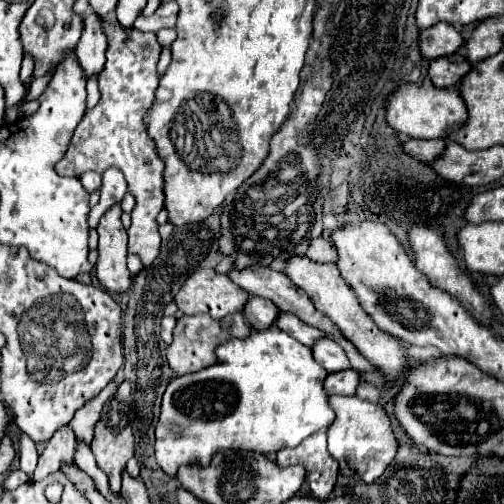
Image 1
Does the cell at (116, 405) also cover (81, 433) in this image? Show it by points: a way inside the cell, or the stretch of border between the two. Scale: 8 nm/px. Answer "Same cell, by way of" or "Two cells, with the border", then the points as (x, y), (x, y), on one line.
Two cells, with the border (89, 444), (92, 442), (95, 433), (95, 426), (101, 419), (103, 406), (106, 404), (106, 401), (117, 391), (117, 387)

